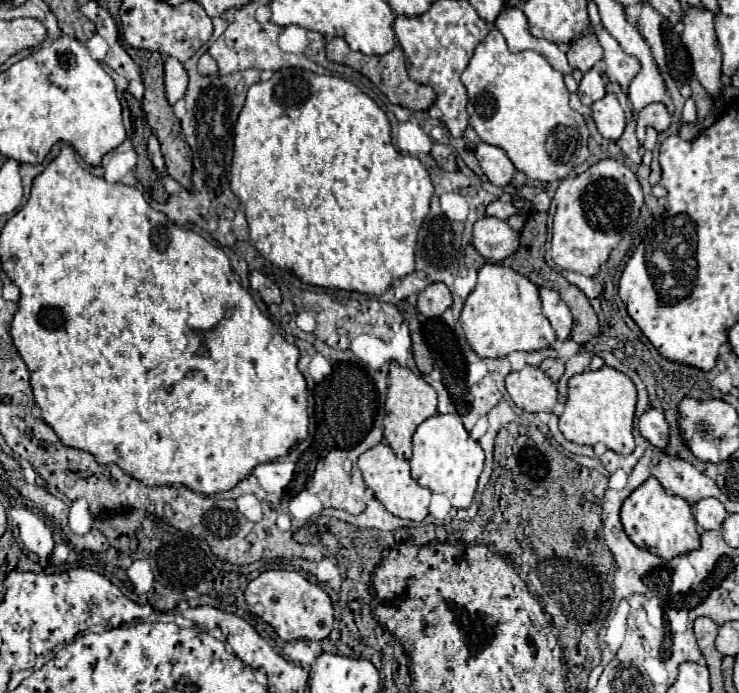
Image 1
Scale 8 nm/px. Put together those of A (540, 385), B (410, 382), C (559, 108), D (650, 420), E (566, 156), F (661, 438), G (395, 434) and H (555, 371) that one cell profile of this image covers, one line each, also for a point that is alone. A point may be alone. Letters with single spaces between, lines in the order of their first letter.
A
B G
C E
D F
H

